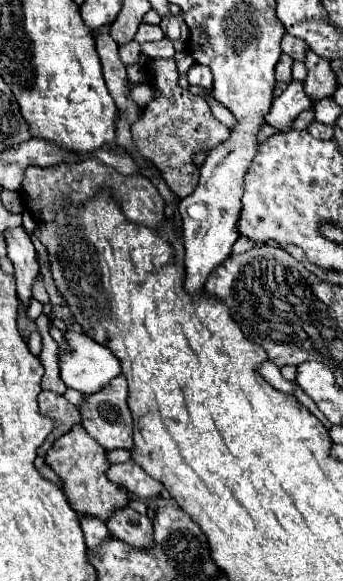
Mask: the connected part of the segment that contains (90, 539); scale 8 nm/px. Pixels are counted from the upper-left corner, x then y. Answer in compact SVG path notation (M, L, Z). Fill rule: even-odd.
M83 519L81 527L83 527L83 533L85 533L85 545L89 549L99 547L107 537L111 537L111 533L109 533L109 529L107 529L107 525L103 521Z

